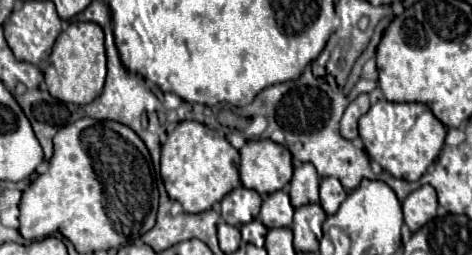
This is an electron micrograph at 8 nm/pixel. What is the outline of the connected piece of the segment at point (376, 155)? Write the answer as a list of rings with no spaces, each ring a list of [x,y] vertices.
[[[386,99],[376,101],[368,113],[360,117],[358,131],[370,161],[380,163],[382,169],[404,181],[418,181],[426,173],[426,169],[436,161],[446,137],[446,127],[430,113],[426,105],[390,103]]]

